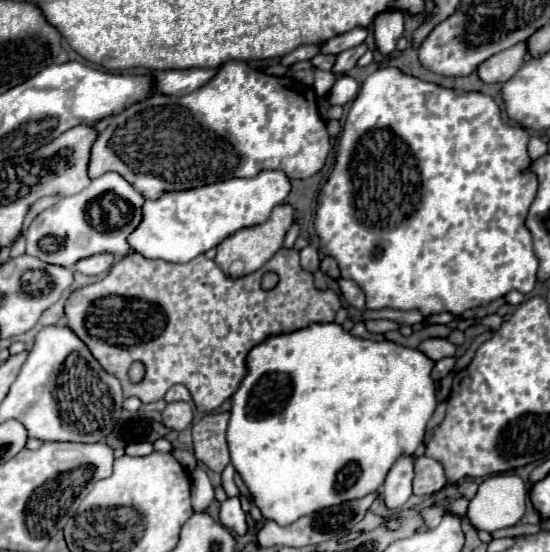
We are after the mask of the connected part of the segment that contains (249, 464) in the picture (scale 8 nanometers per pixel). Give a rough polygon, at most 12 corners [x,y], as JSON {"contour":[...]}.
{"contour":[[417,349],[247,355],[231,463],[289,525],[375,493],[437,405]]}

